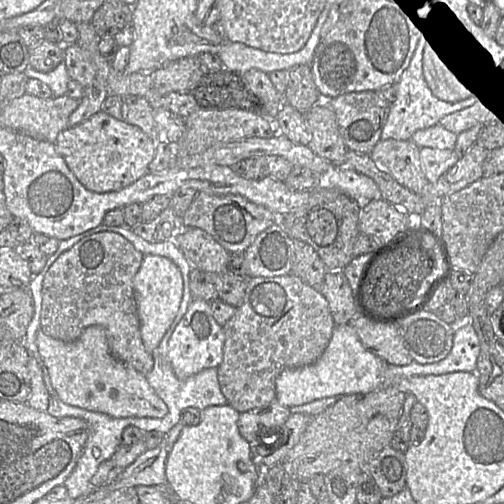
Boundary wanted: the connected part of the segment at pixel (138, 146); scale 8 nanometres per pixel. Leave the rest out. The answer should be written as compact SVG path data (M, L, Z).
M103 111L59 133L55 145L57 152L63 157L75 177L87 190L94 193L120 191L143 178L150 172L149 166L157 150L157 141L146 135L139 127L117 120Z

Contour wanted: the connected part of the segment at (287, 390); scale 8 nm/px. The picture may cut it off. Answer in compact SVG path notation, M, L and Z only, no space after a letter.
M351 324L335 325L327 348L316 362L285 369L277 376L276 400L291 408L321 398L371 392L385 386L386 365L363 346Z

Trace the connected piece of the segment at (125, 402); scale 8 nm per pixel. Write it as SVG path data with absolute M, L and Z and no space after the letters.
M101 326L88 327L73 342L54 339L39 330L36 343L51 384L65 404L114 418L163 418L167 414L167 405L157 396L146 377L111 354L106 332Z

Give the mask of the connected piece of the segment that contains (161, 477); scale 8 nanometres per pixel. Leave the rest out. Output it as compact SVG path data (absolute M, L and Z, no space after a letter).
M164 444L153 450L147 450L108 485L97 489L119 490L138 486L163 486L166 484L165 467L167 449Z

